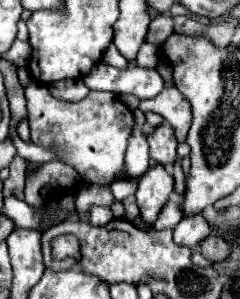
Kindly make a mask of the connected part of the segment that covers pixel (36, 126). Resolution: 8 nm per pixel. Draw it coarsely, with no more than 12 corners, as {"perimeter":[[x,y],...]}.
{"perimeter":[[25,88],[31,140],[81,178],[123,172],[133,114],[115,92],[67,104]]}

